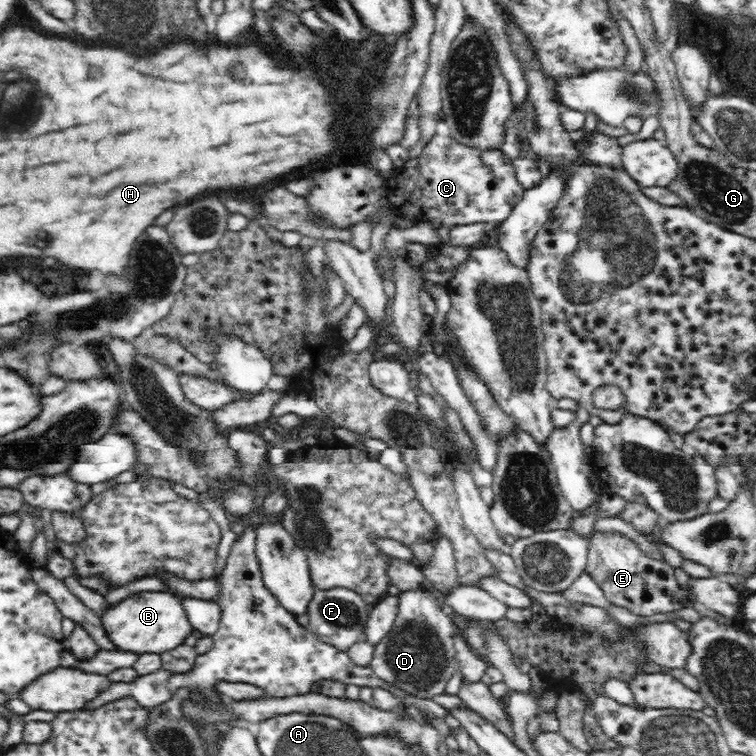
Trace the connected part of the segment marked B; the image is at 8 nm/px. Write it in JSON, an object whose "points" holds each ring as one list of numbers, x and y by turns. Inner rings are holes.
{"points":[[160,591,134,592,125,600,112,605,99,614,102,630,114,648,138,654,171,651,184,643,193,626,182,607,180,596]]}

